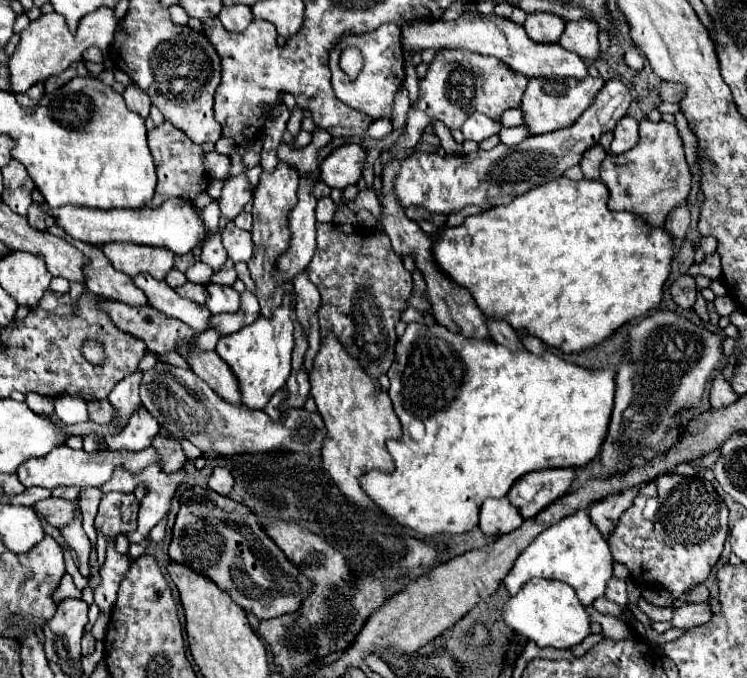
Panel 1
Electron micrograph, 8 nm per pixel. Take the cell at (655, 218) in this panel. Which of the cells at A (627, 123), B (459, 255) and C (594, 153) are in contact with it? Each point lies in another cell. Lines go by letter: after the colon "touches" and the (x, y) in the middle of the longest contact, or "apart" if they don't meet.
A: touches (633, 146)
B: touches (626, 210)
C: touches (600, 166)

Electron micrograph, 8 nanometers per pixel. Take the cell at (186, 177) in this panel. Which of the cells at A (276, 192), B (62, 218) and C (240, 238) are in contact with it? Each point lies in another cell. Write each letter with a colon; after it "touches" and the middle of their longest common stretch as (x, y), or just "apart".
A: apart
B: touches (167, 200)
C: apart

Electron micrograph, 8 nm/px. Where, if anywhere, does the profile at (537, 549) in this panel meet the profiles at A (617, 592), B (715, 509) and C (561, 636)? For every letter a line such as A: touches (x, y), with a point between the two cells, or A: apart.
A: touches (606, 585)
B: touches (610, 550)
C: touches (556, 580)

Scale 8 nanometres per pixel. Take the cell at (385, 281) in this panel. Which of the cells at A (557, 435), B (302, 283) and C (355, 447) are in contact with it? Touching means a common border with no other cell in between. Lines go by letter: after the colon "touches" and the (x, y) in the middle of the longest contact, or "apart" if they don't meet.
A: touches (394, 356)
B: touches (316, 288)
C: touches (350, 355)

